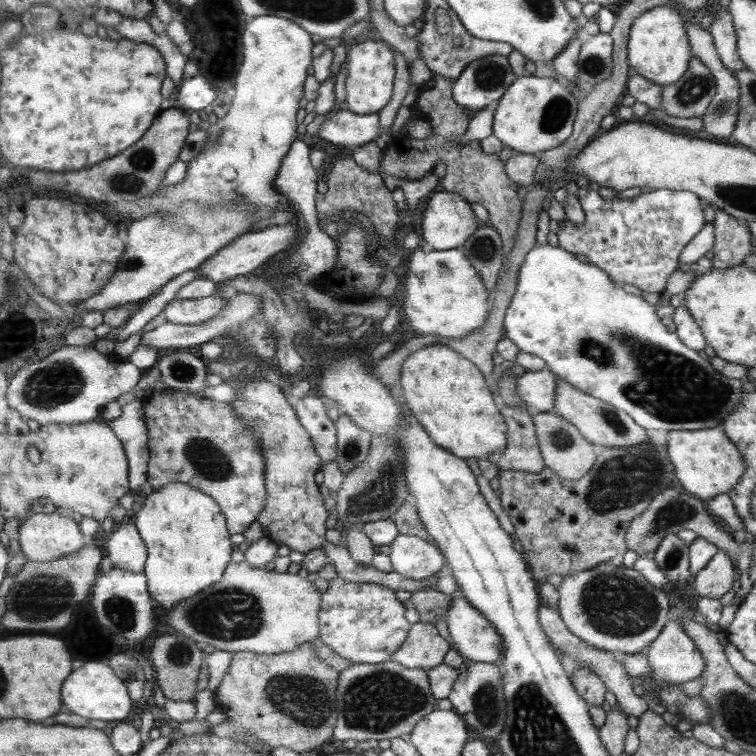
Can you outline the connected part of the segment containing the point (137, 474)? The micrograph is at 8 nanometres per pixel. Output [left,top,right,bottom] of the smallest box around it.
[98,397,149,490]

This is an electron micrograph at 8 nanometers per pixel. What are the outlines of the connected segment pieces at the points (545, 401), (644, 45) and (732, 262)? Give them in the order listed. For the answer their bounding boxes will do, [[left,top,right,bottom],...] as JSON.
[[517,368,560,415],[627,5,691,85],[711,209,753,269]]

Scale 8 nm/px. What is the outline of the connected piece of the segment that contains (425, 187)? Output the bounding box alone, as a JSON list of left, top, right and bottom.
[382,171,441,216]

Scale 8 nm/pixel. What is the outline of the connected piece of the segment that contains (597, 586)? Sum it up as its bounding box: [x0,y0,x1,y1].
[557,561,672,653]

